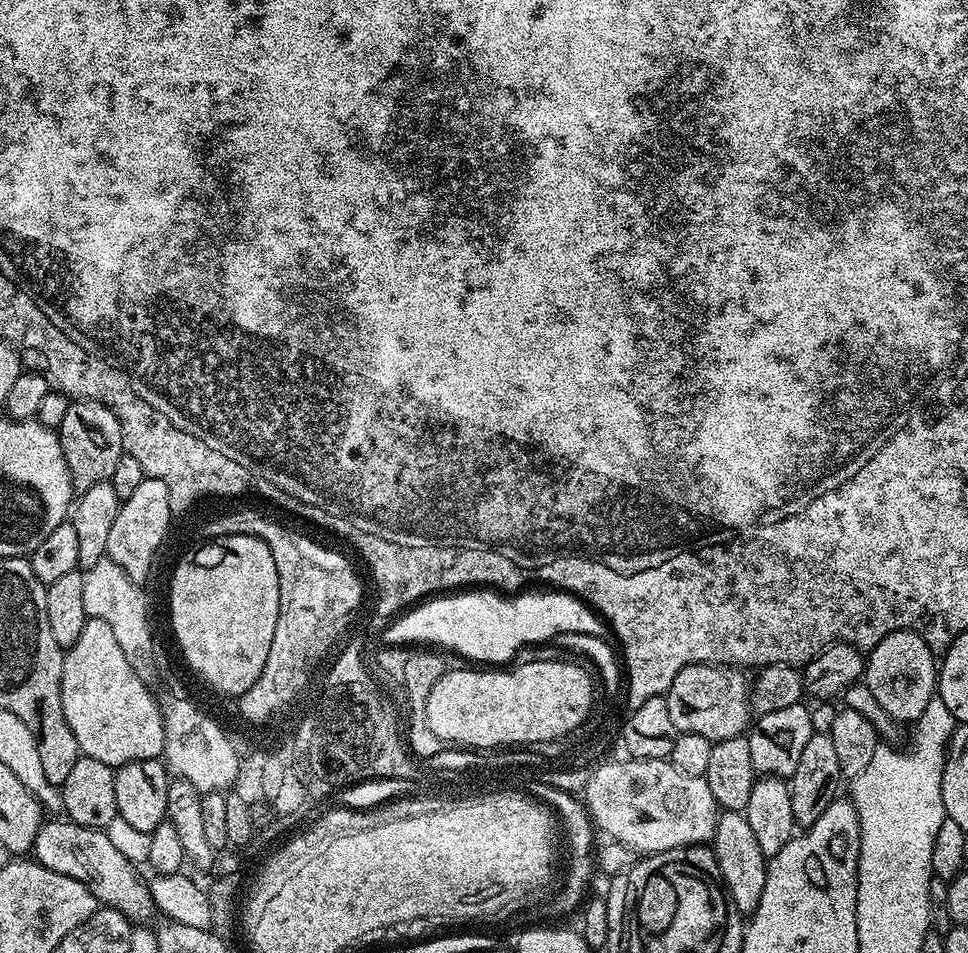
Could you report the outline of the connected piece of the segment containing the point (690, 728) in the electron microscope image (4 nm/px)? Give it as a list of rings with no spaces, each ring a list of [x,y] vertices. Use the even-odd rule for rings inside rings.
[[[691,664],[683,668],[666,693],[670,719],[673,720],[677,733],[702,734],[702,738],[710,738],[714,742],[745,735],[750,724],[750,680],[743,674],[745,675],[739,667],[723,664]]]

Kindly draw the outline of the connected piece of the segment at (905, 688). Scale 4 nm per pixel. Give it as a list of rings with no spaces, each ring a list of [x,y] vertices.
[[[891,632],[867,653],[862,682],[870,690],[870,694],[874,694],[874,698],[878,698],[878,706],[882,706],[882,710],[886,710],[886,714],[890,714],[893,720],[915,722],[920,719],[922,710],[926,710],[926,706],[930,706],[930,702],[938,692],[938,668],[936,672],[935,659],[937,660],[937,657],[931,646],[917,632]]]

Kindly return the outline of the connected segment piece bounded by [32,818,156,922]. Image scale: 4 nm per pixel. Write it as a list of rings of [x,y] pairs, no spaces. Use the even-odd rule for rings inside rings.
[[[50,818],[40,825],[33,844],[33,857],[40,865],[55,873],[64,874],[70,878],[77,878],[95,894],[97,901],[105,907],[114,908],[132,922],[146,922],[151,914],[155,913],[155,904],[151,895],[149,883],[142,880],[138,874],[137,865],[130,863],[129,859],[111,844],[107,831],[103,829],[78,826],[76,823],[64,818]]]

